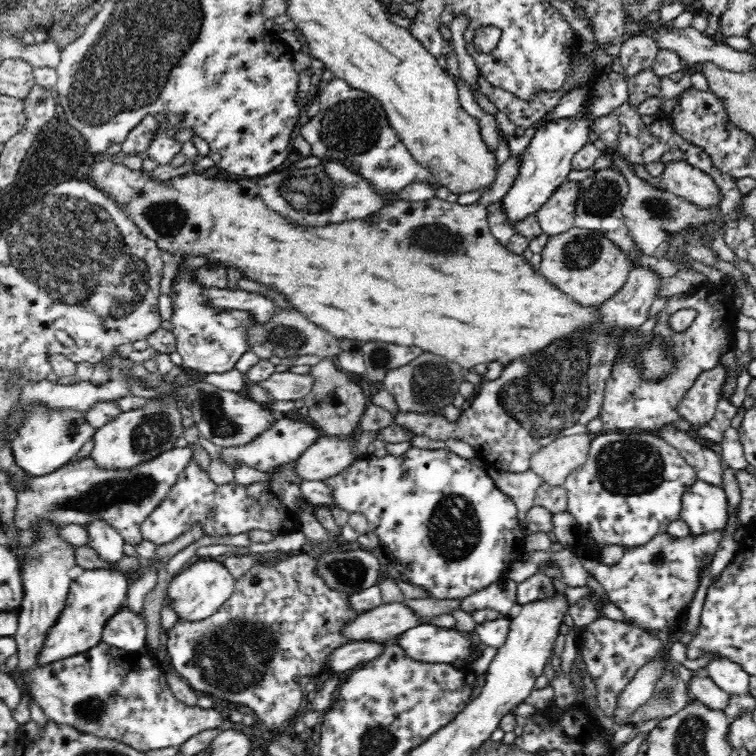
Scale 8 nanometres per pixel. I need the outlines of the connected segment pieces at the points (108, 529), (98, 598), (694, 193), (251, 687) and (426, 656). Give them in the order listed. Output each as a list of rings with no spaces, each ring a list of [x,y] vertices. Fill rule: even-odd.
[[[96,518],[87,521],[83,526],[86,529],[86,546],[96,550],[106,560],[118,560],[122,556],[124,537],[106,520]]]
[[[84,570],[71,584],[70,596],[66,607],[60,612],[56,623],[44,632],[42,642],[34,653],[33,660],[36,666],[46,666],[58,660],[75,656],[77,653],[85,652],[94,645],[101,642],[101,634],[105,622],[117,612],[118,606],[126,600],[128,591],[125,574],[110,570]]]
[[[684,158],[664,162],[664,171],[660,177],[670,192],[694,200],[700,206],[719,202],[718,187],[712,178],[700,168],[692,167]]]
[[[307,550],[290,555],[286,560],[274,561],[272,566],[254,562],[242,578],[236,580],[235,592],[220,608],[220,612],[203,623],[178,621],[175,628],[172,628],[167,648],[173,672],[200,694],[212,694],[250,707],[266,732],[274,731],[283,722],[291,720],[302,704],[303,689],[296,678],[316,674],[327,657],[347,643],[338,629],[357,616],[347,606],[348,596],[331,592],[324,581],[312,573],[312,568],[312,552]],[[254,576],[260,578],[259,585],[252,584]]]
[[[415,625],[398,634],[398,646],[413,663],[450,664],[469,661],[471,640],[468,634],[453,629],[437,628],[433,625]]]

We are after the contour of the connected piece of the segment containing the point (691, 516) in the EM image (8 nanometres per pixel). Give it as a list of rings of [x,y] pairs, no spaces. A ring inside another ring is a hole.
[[[696,479],[681,496],[679,518],[694,534],[714,530],[728,518],[724,489]]]

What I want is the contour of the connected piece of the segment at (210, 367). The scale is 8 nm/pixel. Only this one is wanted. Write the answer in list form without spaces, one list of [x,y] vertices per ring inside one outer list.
[[[187,272],[176,276],[173,290],[176,294],[173,297],[175,313],[171,320],[175,327],[173,333],[176,335],[178,341],[178,350],[183,358],[182,365],[188,371],[196,371],[202,377],[209,374],[216,374],[222,372],[228,372],[234,369],[234,364],[238,362],[238,358],[246,352],[246,339],[244,339],[244,324],[248,320],[248,314],[237,313],[236,311],[226,311],[220,315],[220,312],[214,311],[214,309],[206,308],[204,305],[200,305],[200,290],[201,285],[192,280],[191,275],[194,272]]]

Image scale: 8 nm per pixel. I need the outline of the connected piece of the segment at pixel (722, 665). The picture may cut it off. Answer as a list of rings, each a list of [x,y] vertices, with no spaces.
[[[723,657],[712,658],[704,666],[704,669],[706,670],[706,677],[710,678],[724,692],[728,694],[748,692],[749,674],[744,672],[738,664],[732,663]]]

